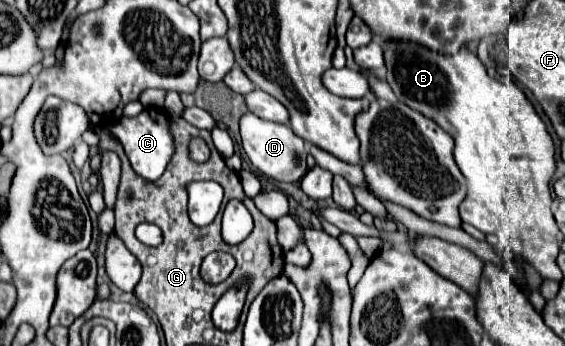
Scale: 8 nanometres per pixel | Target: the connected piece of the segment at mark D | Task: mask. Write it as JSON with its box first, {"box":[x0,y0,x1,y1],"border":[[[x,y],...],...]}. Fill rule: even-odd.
{"box":[240,112,306,182],"border":[[[246,112],[240,118],[240,136],[242,136],[242,148],[248,154],[250,162],[260,170],[262,174],[280,180],[280,182],[296,182],[306,172],[306,146],[304,140],[294,134],[294,130],[286,124],[268,122],[252,112]]]}

